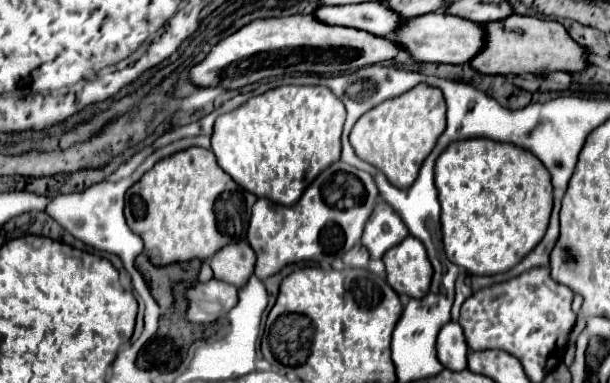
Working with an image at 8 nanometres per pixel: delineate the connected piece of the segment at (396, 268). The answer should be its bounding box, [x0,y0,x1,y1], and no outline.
[383,235,433,299]

